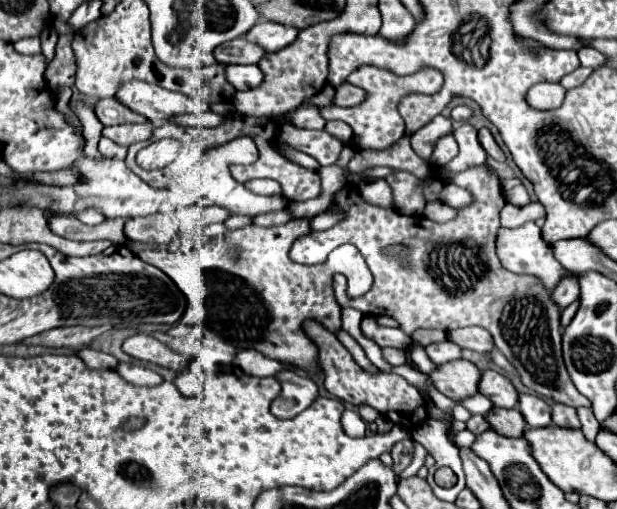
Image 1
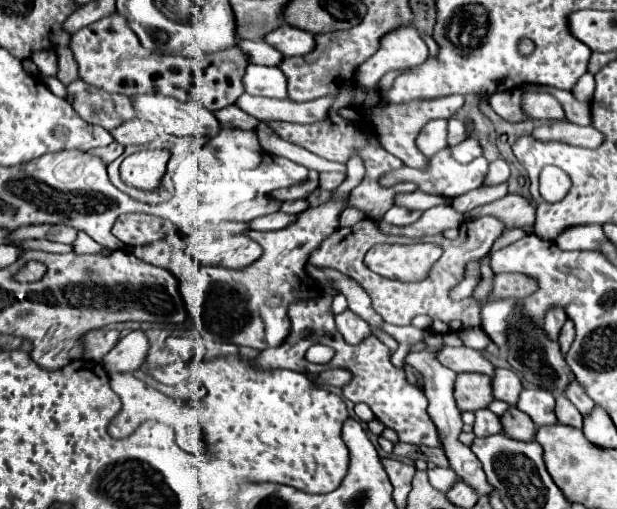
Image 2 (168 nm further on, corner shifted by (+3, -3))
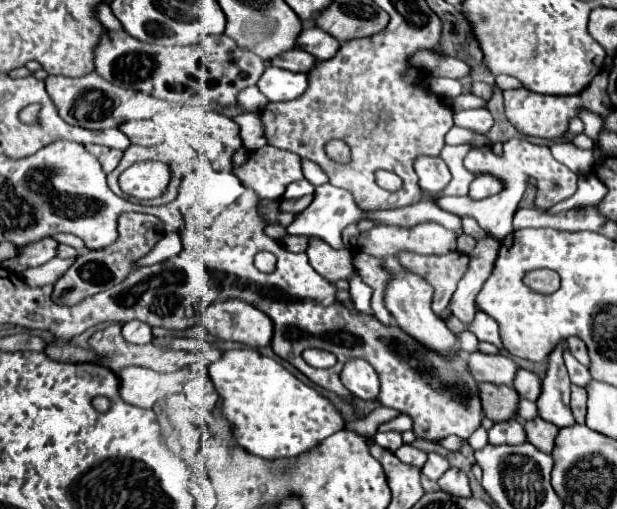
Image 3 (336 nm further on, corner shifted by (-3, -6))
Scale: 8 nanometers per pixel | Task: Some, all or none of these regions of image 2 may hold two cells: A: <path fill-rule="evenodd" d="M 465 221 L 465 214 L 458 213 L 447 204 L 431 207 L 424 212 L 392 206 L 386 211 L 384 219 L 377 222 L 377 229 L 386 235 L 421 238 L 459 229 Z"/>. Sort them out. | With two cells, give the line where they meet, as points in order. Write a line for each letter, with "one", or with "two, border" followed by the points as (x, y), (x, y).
A: two, border (422, 211), (417, 220), (407, 225), (390, 224), (383, 219)

